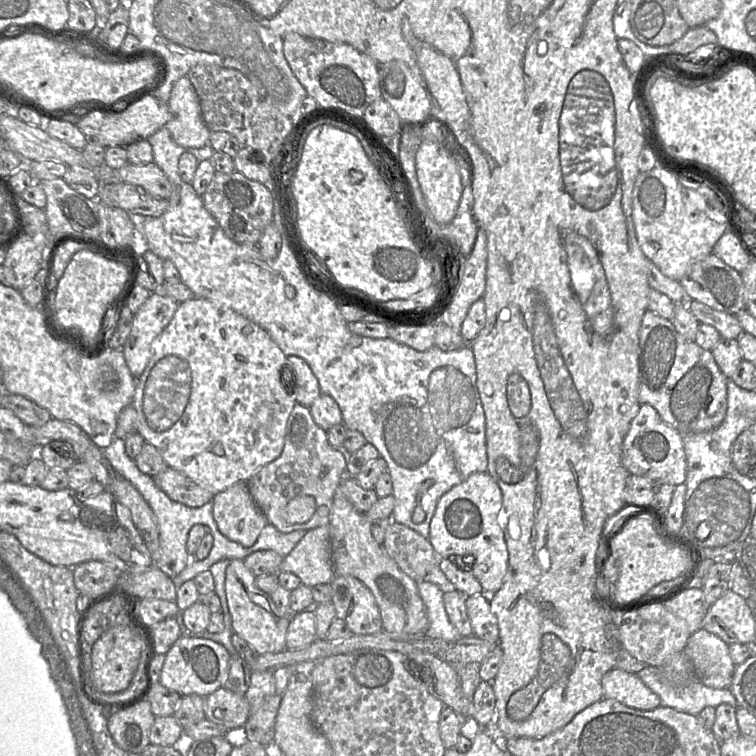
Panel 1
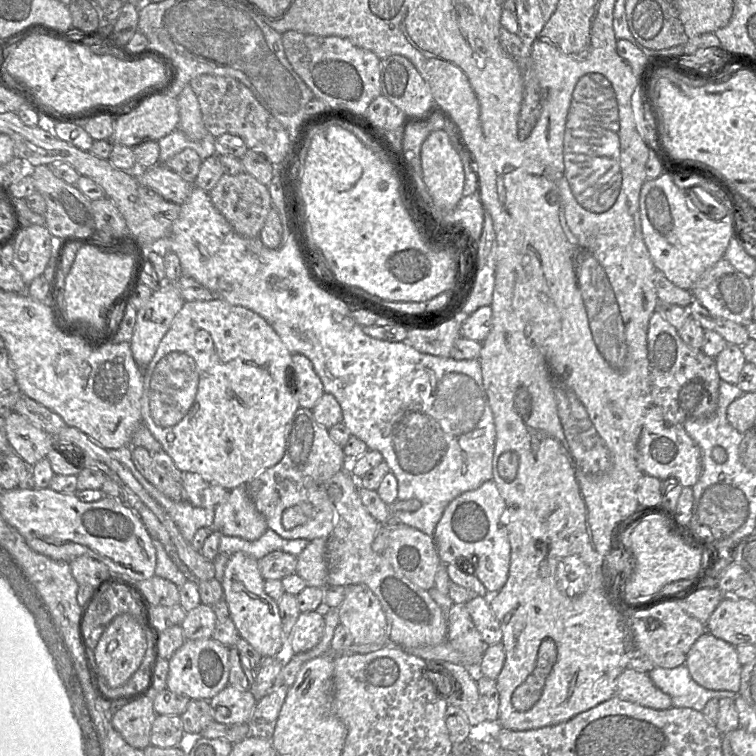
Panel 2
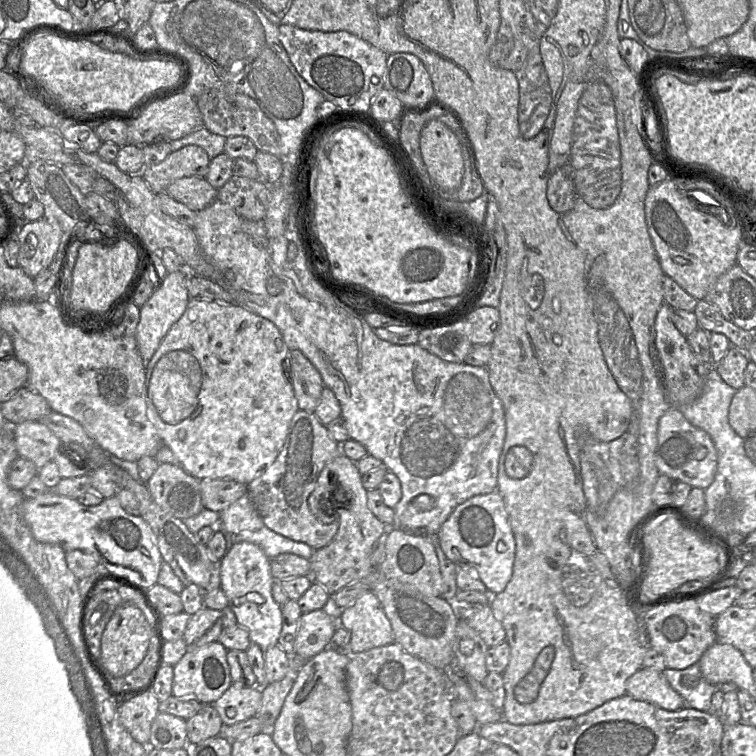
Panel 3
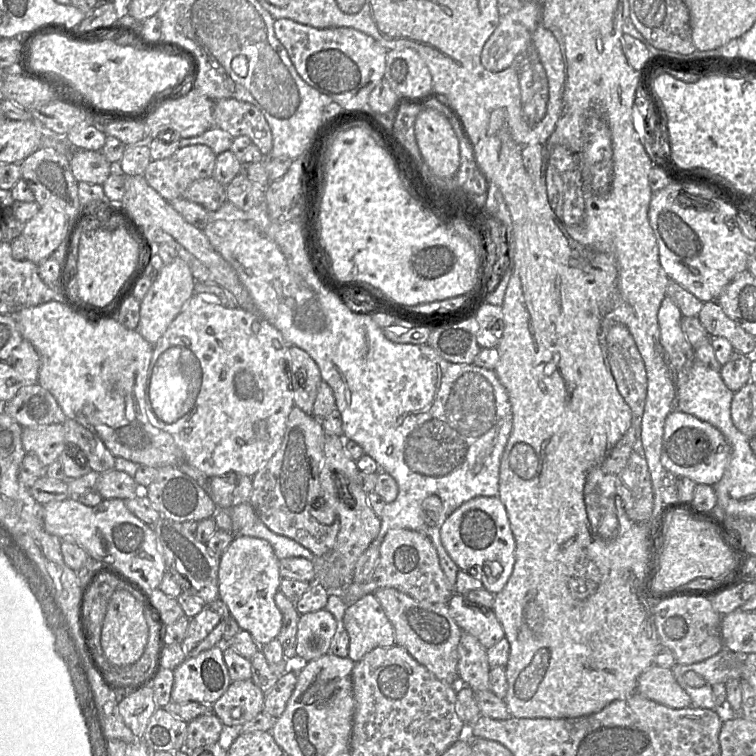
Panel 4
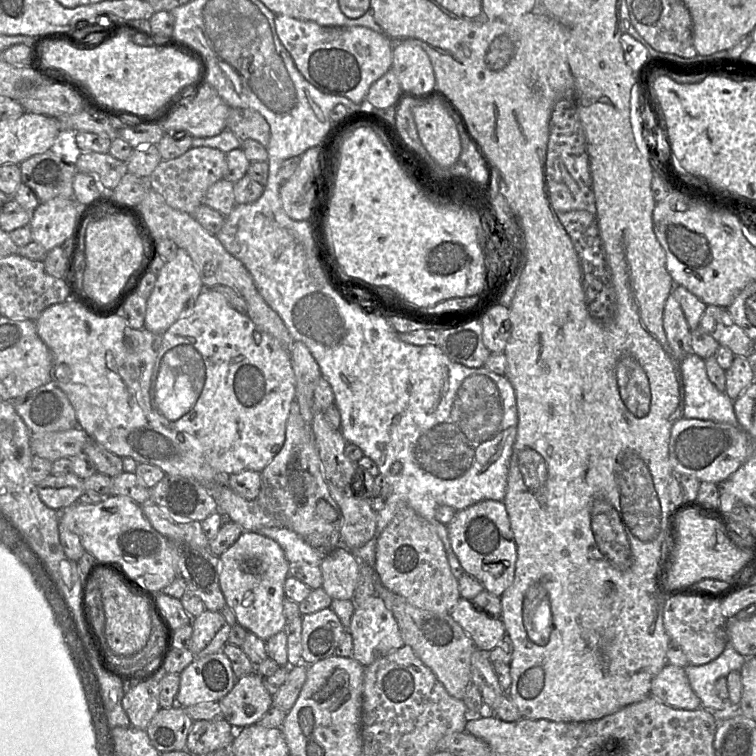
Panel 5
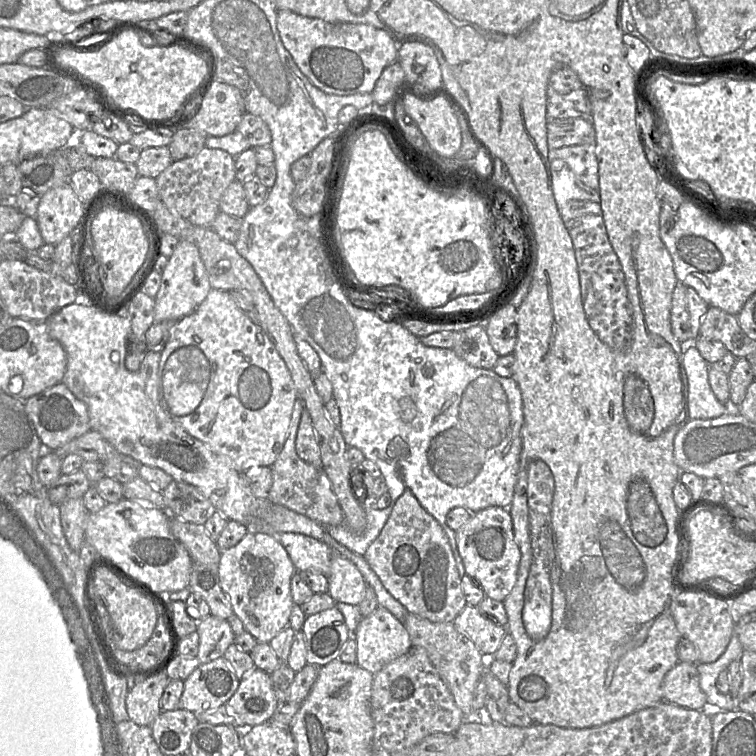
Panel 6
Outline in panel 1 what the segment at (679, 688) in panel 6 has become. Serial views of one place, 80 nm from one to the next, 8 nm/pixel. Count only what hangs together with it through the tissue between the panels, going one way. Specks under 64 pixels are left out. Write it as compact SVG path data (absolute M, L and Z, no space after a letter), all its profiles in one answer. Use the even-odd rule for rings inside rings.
M618 668L606 672L602 678L603 698L615 699L640 710L653 710L661 706L659 696L636 674Z

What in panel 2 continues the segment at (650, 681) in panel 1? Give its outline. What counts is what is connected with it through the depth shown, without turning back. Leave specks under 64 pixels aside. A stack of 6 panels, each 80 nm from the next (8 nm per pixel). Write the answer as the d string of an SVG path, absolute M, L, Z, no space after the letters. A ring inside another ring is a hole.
M685 664L675 668L655 667L648 675L656 687L670 696L674 707L701 712L713 698L735 700L738 695L727 690L709 690L702 687L692 678Z

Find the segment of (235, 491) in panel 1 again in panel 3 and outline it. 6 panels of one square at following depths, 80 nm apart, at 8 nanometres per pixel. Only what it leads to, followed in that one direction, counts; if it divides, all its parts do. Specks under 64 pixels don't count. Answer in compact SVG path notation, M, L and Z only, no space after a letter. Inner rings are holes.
M247 495L219 513L219 524L228 534L238 534L244 530L256 531L265 526Z

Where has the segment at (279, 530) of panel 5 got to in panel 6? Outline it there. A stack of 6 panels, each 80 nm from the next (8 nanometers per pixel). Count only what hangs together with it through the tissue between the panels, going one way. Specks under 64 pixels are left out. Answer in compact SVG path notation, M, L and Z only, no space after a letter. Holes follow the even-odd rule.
M284 532L271 534L287 551L297 571L317 571L328 575L332 558L331 548L313 537Z

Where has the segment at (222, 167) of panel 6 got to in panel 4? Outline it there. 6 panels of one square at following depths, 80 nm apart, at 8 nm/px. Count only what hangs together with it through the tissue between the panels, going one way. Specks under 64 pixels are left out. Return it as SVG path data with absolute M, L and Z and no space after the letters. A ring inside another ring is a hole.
M202 144L179 148L170 157L152 160L145 169L143 176L147 183L166 201L182 198L183 192L196 180L210 178L213 175L217 155L213 150Z

